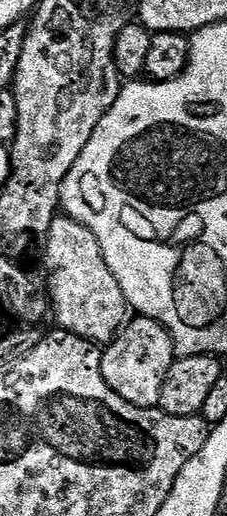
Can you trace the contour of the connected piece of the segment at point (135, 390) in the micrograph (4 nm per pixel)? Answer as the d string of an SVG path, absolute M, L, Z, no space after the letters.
M133 316L126 321L117 337L104 347L101 356L103 380L123 400L148 410L160 407L163 380L175 361L173 338L155 320Z

